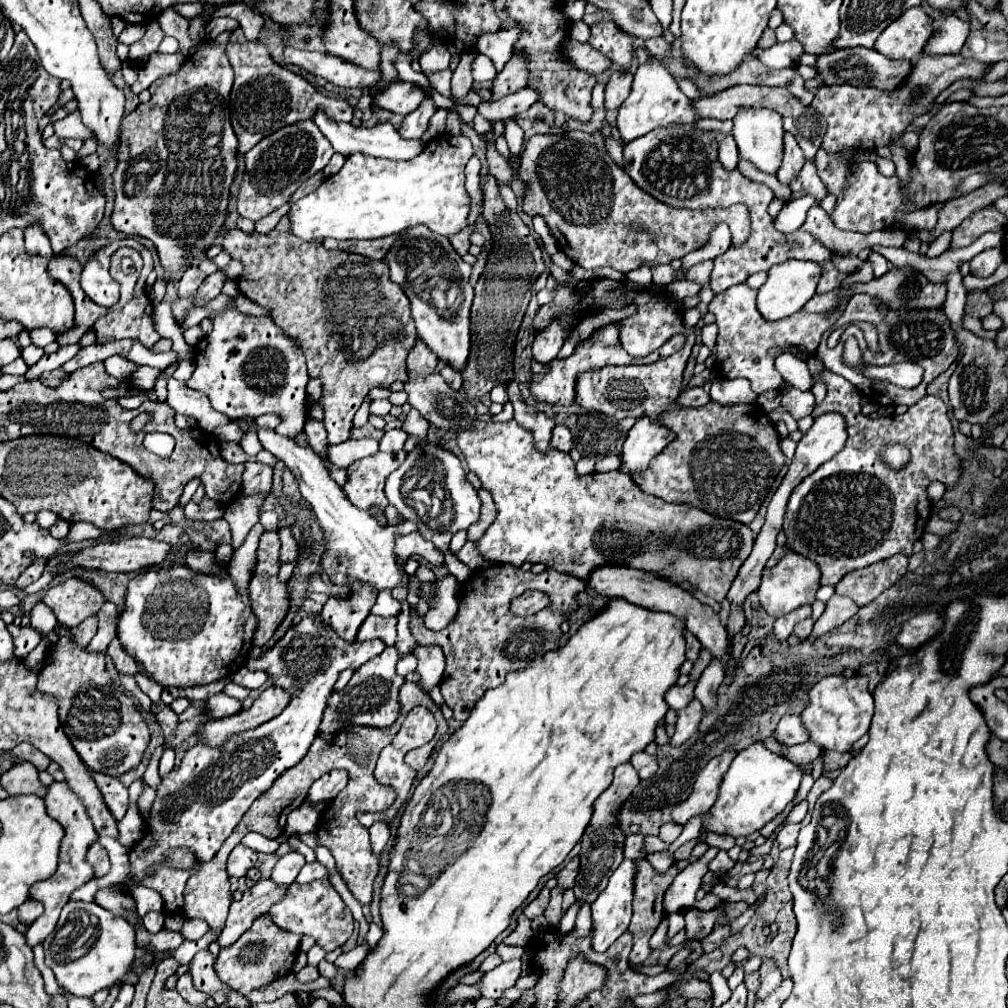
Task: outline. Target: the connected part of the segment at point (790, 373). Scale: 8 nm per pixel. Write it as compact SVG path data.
M781 354L775 360L775 368L787 380L787 384L791 384L793 388L803 390L803 392L809 392L811 390L813 378L809 376L807 364L801 358L797 358L793 354Z

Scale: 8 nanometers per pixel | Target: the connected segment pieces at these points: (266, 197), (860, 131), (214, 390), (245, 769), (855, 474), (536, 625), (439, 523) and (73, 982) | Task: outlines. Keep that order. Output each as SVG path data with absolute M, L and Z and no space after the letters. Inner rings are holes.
M301 120L263 138L257 146L253 146L245 154L245 172L239 186L237 196L237 212L243 218L253 222L271 214L285 202L289 202L291 194L307 182L315 172L323 170L333 156L331 142L319 132L313 120Z
M923 54L919 64L913 66L907 82L895 92L881 92L877 88L855 88L851 84L835 84L821 86L811 102L811 106L825 116L827 134L823 138L823 150L839 152L841 148L853 150L877 150L879 146L887 146L887 142L899 138L905 128L921 114L927 112L929 104L935 102L939 92L949 88L955 80L983 78L993 64L977 62L971 58L963 58L961 54L951 56L933 56Z
M219 296L207 304L209 310L217 312L217 316L213 318L213 332L201 338L193 348L195 372L187 380L187 388L205 392L211 406L231 420L277 414L283 418L281 436L295 438L303 434L307 416L305 386L309 382L303 350L269 316L253 318L235 310L221 312L227 302L227 296ZM239 334L243 334L241 340Z
M307 616L301 624L287 630L287 634L263 656L249 658L247 668L265 672L287 672L287 676L275 678L275 684L289 688L293 694L289 706L273 720L233 734L225 746L213 748L205 744L195 744L187 748L179 770L171 770L161 776L157 786L157 796L145 818L145 836L131 848L129 876L135 882L145 882L163 898L163 910L175 914L183 908L183 888L187 872L179 874L155 874L145 876L143 872L163 858L163 852L171 846L191 846L201 862L211 860L227 836L235 830L243 814L285 770L293 768L309 750L317 736L323 710L333 692L333 684L341 670L359 668L373 656L381 654L385 644L381 640L373 642L345 642L333 630L323 626L321 618ZM283 668L283 670L277 670Z
M823 370L821 378L827 382L827 396L821 404L815 404L815 410L811 416L817 418L829 412L837 412L845 416L849 438L845 442L845 448L839 454L835 454L825 464L821 464L811 476L807 476L793 490L787 502L787 512L785 512L785 522L783 522L787 542L785 546L775 548L773 556L767 560L767 568L777 564L783 558L783 554L791 548L793 552L817 562L821 570L821 584L835 586L845 574L853 570L861 570L865 566L871 566L895 554L913 556L913 544L921 540L925 532L925 524L929 522L929 516L931 516L931 500L927 496L929 484L937 480L945 484L947 490L955 488L961 478L963 466L961 466L961 458L955 454L955 448L953 448L953 430L951 430L951 422L947 416L947 406L943 404L939 396L921 398L919 402L909 406L909 410L901 416L867 418L861 414L861 406L859 406L861 394L855 390L853 384L849 384L845 378L829 370ZM889 442L903 444L911 450L911 462L899 472L889 470L879 458L881 446Z
M491 564L487 568L473 570L471 578L461 586L463 604L459 606L457 618L445 630L427 630L423 618L411 610L411 632L423 646L439 644L447 658L445 678L441 682L441 694L447 706L453 710L453 718L465 722L471 714L475 702L485 694L485 690L499 686L507 672L527 666L537 656L559 648L561 630L559 624L567 618L567 612L577 608L577 594L585 590L585 582L561 574L553 568L533 574L531 570L515 568L511 564ZM525 590L543 590L551 598L551 606L543 612L527 618L519 618L511 612L511 600Z
M425 442L421 450L409 452L405 462L387 478L385 494L401 516L415 524L421 522L419 532L443 552L449 546L449 536L469 528L479 520L481 500L477 496L477 490L467 480L459 458L437 442ZM401 488L409 490L409 498L401 496Z
M67 902L53 934L45 938L43 948L45 964L55 972L57 984L69 994L85 998L121 982L121 978L131 970L137 952L133 926L95 902Z

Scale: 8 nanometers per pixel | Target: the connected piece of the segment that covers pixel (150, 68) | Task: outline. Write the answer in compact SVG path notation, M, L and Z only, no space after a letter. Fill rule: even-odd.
M153 54L149 64L145 68L139 70L137 80L131 84L131 92L133 94L141 94L143 90L149 88L149 84L165 74L171 74L179 68L179 64L183 64L183 56L181 54Z

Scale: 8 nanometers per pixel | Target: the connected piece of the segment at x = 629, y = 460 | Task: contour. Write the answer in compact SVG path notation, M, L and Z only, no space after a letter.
M639 418L623 444L621 470L627 474L645 470L649 466L649 460L655 458L673 440L673 436L675 434L661 422L651 418Z

